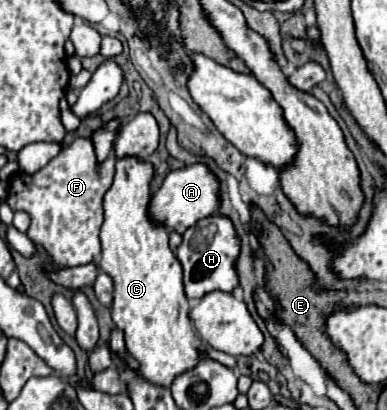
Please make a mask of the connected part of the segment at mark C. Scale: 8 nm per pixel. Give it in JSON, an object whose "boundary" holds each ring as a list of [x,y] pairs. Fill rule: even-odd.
{"boundary":[[[138,157],[116,159],[116,175],[104,197],[106,221],[100,233],[100,269],[114,281],[112,319],[124,331],[126,349],[138,359],[142,377],[154,385],[170,387],[176,375],[196,365],[198,349],[206,349],[212,359],[230,369],[236,367],[236,357],[204,345],[190,325],[190,301],[182,285],[182,265],[168,245],[168,229],[150,225],[150,217],[146,217],[152,179],[154,165],[150,161],[138,161]]]}

